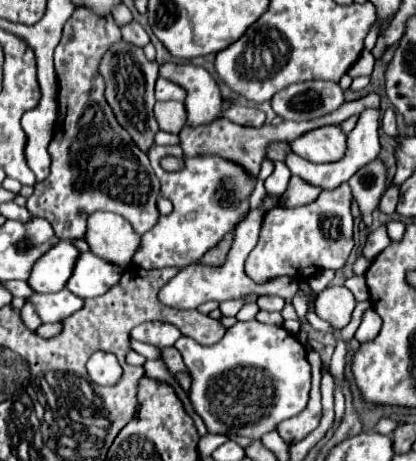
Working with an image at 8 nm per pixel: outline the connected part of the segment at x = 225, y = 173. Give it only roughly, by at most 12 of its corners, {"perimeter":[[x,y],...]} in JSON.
{"perimeter":[[147,152],[173,212],[143,234],[133,262],[185,268],[249,214],[255,178],[221,156],[165,172]]}

